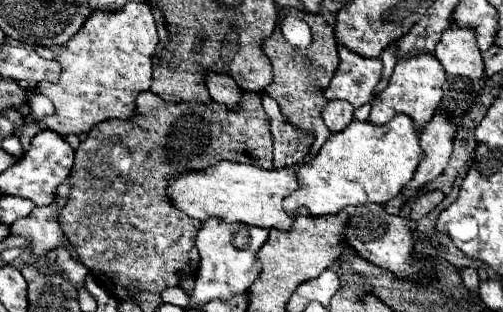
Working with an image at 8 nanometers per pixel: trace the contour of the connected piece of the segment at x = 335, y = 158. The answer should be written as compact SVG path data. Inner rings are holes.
M395 115L385 125L355 121L331 135L331 141L319 149L315 161L305 161L297 169L299 189L283 201L285 213L295 215L305 207L311 217L337 215L349 205L387 203L397 197L403 187L413 179L415 169L423 157L419 147L419 133L415 133L413 121L405 115Z

